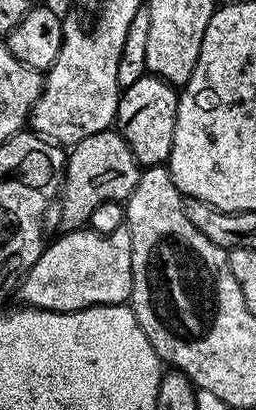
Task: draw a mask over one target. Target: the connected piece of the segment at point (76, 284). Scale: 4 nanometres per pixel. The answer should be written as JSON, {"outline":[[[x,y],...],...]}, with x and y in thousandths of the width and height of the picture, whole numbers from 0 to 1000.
{"outline":[[[496,549],[426,571],[316,556],[238,573],[176,598],[164,624],[78,690],[70,727],[94,734],[82,739],[98,749],[270,766],[293,756],[344,756],[355,746],[465,746],[512,729],[516,607]]]}

